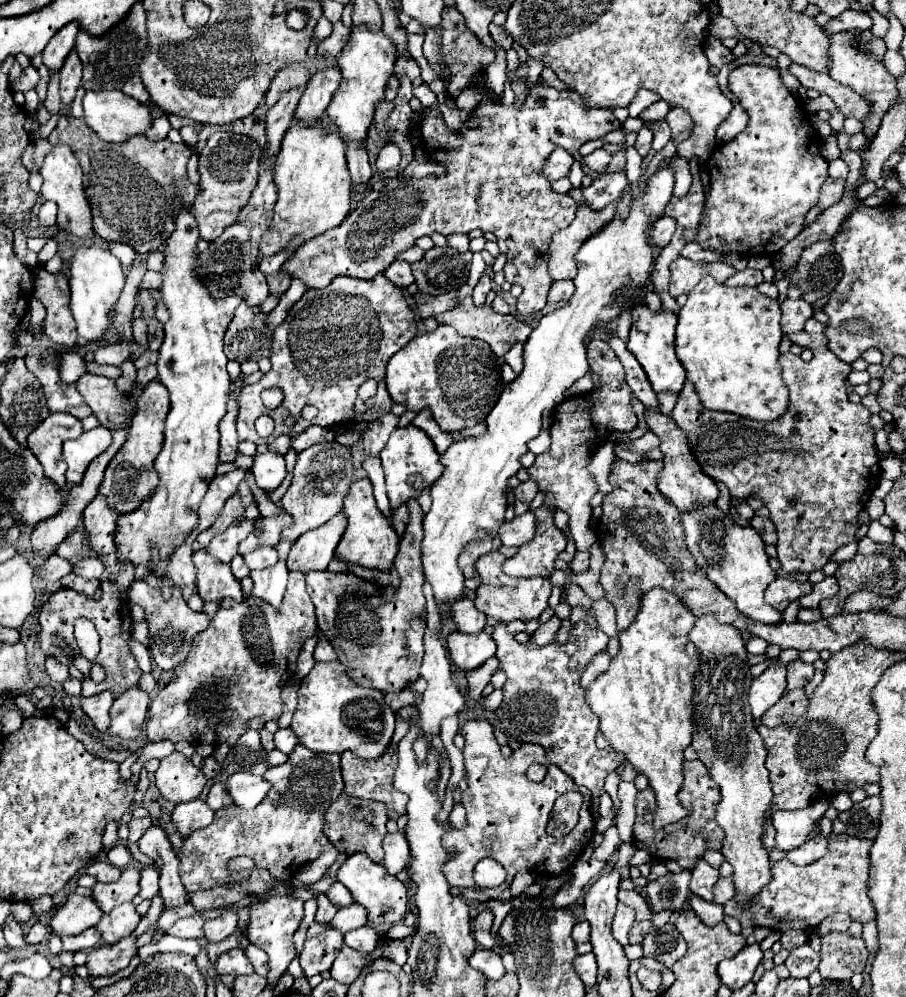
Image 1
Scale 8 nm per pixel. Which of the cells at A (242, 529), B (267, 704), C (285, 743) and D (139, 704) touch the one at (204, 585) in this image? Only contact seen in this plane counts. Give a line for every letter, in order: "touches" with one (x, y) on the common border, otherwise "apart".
A: touches (216, 557)
B: touches (233, 598)
C: apart
D: apart

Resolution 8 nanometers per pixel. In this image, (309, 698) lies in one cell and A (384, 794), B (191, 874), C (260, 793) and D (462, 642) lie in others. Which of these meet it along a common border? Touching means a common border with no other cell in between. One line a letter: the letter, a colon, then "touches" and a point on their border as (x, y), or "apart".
A: touches (362, 756)
B: touches (318, 751)
C: apart
D: apart

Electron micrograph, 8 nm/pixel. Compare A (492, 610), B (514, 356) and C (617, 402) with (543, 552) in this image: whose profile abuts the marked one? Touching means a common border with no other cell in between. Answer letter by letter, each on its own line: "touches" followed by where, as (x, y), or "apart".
A: touches (520, 577)
B: apart
C: touches (552, 496)

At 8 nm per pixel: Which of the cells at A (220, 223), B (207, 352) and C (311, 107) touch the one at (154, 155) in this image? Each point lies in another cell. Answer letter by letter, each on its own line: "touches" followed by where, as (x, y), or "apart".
A: touches (195, 195)
B: touches (174, 225)
C: apart

